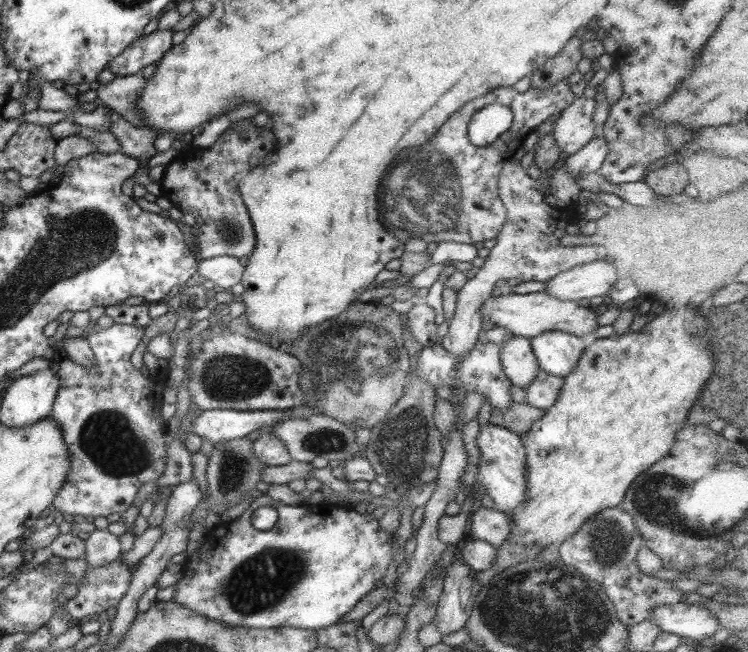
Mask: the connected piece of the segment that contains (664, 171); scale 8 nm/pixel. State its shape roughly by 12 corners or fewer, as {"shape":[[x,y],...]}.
{"shape":[[666,164],[642,180],[654,193],[681,194],[688,185],[685,168]]}

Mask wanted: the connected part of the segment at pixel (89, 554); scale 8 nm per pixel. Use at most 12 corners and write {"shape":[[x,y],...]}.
{"shape":[[100,524],[85,542],[89,566],[105,566],[121,550],[117,537]]}

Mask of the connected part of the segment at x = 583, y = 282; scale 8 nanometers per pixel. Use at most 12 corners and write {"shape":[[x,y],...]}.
{"shape":[[604,259],[545,281],[553,298],[604,297],[617,274]]}

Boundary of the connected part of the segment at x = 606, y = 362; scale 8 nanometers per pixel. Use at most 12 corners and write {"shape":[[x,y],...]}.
{"shape":[[695,306],[587,340],[520,436],[507,541],[563,542],[669,453],[716,355]]}

